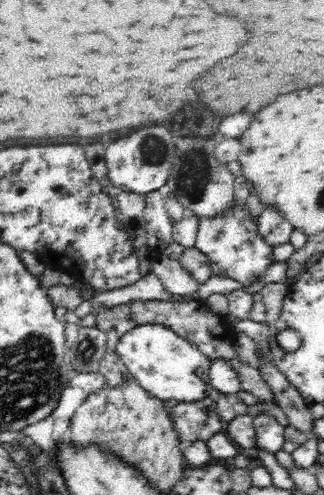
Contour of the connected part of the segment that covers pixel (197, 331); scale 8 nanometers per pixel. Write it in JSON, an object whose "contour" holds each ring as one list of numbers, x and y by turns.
{"contour":[[160,300,132,301,123,303,119,306,104,307,101,304,93,304,91,314,94,316,96,329,106,333,107,345,106,352,100,362,99,373,104,375,106,384,112,388,120,386,129,374,126,366,120,361,117,354,118,342,129,330,140,325,158,324,174,331,178,336,184,338,189,344,196,346,202,354,206,355,210,362,216,359,222,359,230,363,230,367,238,373,242,391,248,391,262,398,265,402,274,403,274,396,258,369,247,362,244,362,239,356,234,343,237,337,235,330,230,322,223,316,216,315,210,311,208,304,204,300,194,300,192,302,164,302]]}

